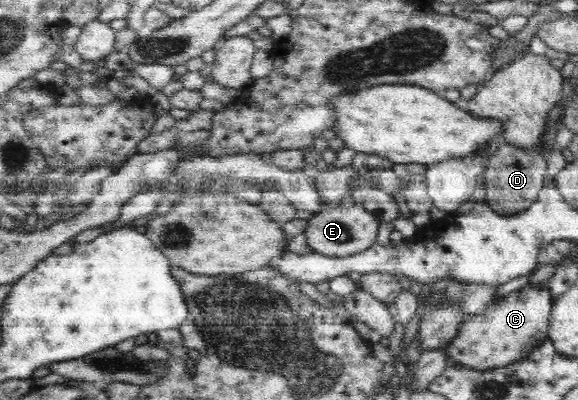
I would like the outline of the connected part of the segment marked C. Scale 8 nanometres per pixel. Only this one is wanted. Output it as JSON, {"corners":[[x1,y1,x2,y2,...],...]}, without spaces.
{"corners":[[528,284,495,299,485,312,466,316,457,336,445,348,449,367,487,371,520,361,548,338,552,304,553,297,546,287]]}

